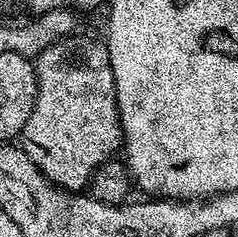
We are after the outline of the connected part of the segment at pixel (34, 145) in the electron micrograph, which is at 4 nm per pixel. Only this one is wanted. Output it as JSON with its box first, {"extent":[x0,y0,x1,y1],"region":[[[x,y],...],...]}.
{"extent":[19,37,122,193],"region":[[[68,37],[43,49],[35,59],[37,96],[34,108],[19,136],[19,146],[35,161],[35,165],[56,187],[81,193],[89,186],[89,178],[107,160],[122,150],[121,118],[117,108],[115,77],[111,73],[111,57],[104,42],[97,39]]]}

